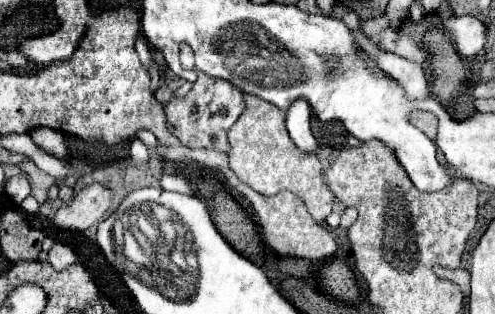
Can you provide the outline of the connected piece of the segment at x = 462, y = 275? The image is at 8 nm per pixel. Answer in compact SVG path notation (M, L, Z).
M444 268L444 270L438 272L438 274L442 274L442 278L448 278L448 280L452 280L452 282L456 282L456 284L462 288L464 294L470 292L470 272L468 272L466 268L454 268L454 270Z

